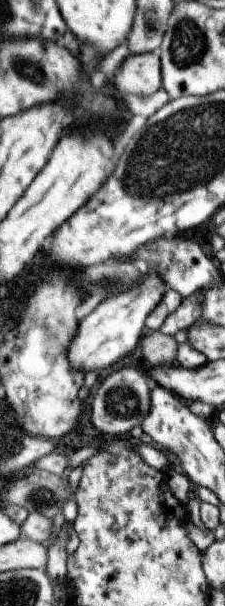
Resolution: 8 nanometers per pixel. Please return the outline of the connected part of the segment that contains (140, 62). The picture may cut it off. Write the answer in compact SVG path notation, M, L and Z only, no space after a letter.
M157 52L127 56L108 80L121 94L147 96L161 87Z

